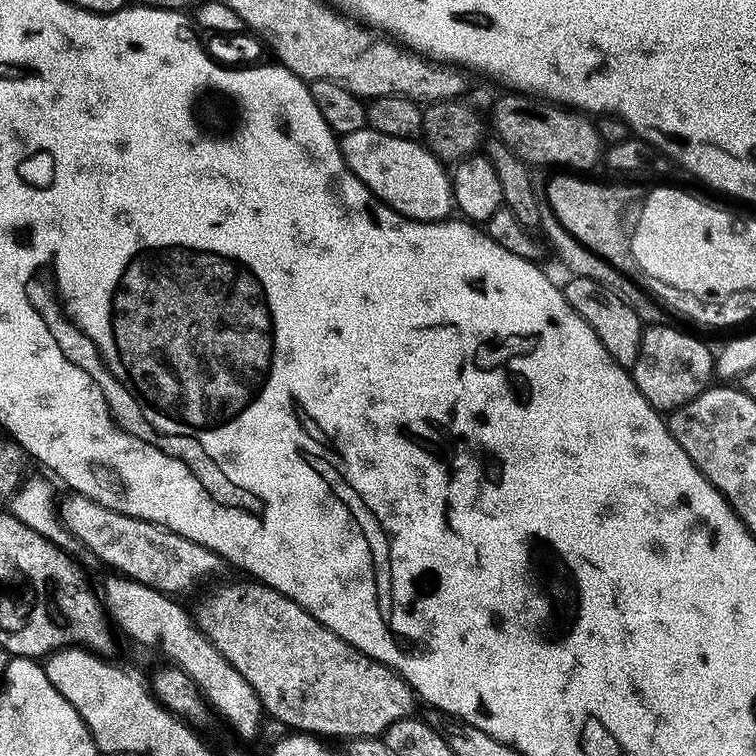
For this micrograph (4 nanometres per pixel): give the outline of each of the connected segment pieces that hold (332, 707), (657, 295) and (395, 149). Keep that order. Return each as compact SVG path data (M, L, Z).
M244 578L241 584L224 584L205 604L198 605L196 612L194 608L194 619L201 634L212 643L214 650L218 650L218 654L222 654L222 658L226 658L226 662L230 662L230 666L234 666L234 670L238 670L238 674L242 674L242 678L246 678L246 682L250 682L250 686L260 696L260 705L264 707L265 713L271 719L282 722L285 729L291 730L293 733L311 734L317 738L345 736L345 741L348 742L365 738L380 738L383 737L386 729L394 726L394 722L405 720L408 716L413 715L412 707L418 704L418 697L412 691L412 687L393 668L387 668L382 662L378 662L374 658L362 654L354 646L350 646L350 642L338 638L334 634L334 630L322 626L322 622L318 622L318 618L311 616L301 604L294 602L289 596L282 595L276 588L269 588L267 584L253 582L248 578Z
M556 174L548 184L546 198L550 202L550 210L598 258L610 262L614 270L618 270L623 276L629 276L640 288L643 288L649 296L660 302L668 302L673 299L674 293L666 282L658 282L658 278L650 278L638 266L638 258L632 253L632 235L640 221L645 193L639 192L632 184L599 184L596 180L584 180L580 174Z
M365 126L354 134L339 137L340 153L348 169L379 198L380 203L412 220L447 220L453 215L452 182L445 165L423 143L406 138L390 138L390 134L378 134L378 130Z

